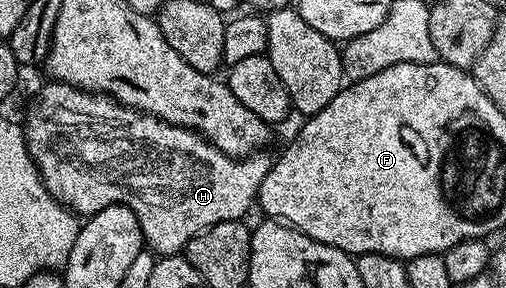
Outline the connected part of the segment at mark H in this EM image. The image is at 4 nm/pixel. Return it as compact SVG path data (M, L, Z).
M54 80L48 81L48 86L39 94L39 99L31 106L31 111L27 114L25 121L25 133L27 136L27 147L31 153L31 159L35 162L35 167L39 169L39 175L43 178L45 188L52 194L62 206L68 210L74 210L76 215L90 216L101 212L101 208L109 208L113 204L121 204L128 208L137 216L141 224L144 243L156 255L159 256L179 256L186 251L189 240L197 236L201 231L208 230L211 226L216 226L222 222L237 222L244 217L250 206L256 205L259 189L265 180L265 176L271 170L272 159L266 158L266 153L260 152L252 154L249 158L234 159L228 154L223 154L216 146L212 146L205 138L199 137L193 130L186 130L180 126L174 126L164 122L161 118L155 118L152 114L142 114L130 106L122 106L113 98L108 98L105 94L90 94L88 90L79 90L76 86L67 86L63 82Z

